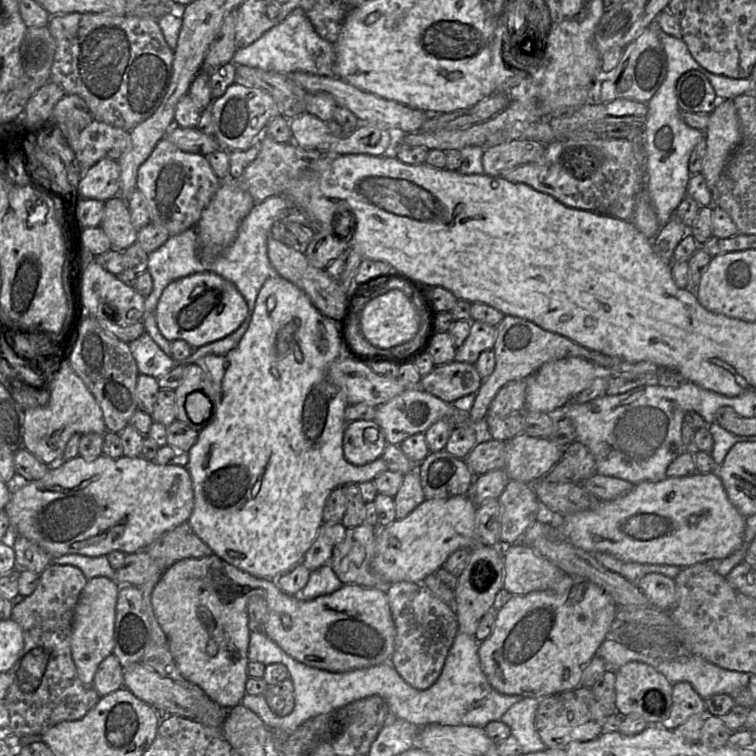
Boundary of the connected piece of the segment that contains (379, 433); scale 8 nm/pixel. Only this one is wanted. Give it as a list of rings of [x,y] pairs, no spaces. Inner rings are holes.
[[[354,420],[345,425],[343,454],[353,465],[365,465],[381,457],[386,444],[383,430],[375,420]]]

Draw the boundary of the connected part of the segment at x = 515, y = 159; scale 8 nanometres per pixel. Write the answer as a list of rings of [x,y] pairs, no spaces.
[[[512,140],[484,149],[482,164],[484,174],[501,176],[515,167],[538,159],[548,144],[535,140]]]

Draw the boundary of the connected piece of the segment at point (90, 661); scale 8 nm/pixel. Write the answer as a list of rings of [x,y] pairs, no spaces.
[[[94,577],[87,581],[74,609],[71,653],[78,676],[85,685],[93,685],[99,664],[113,653],[116,604],[120,588],[110,578]]]

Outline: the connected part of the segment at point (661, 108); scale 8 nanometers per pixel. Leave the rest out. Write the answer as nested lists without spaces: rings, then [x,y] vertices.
[[[660,28],[658,36],[667,56],[666,77],[647,102],[648,114],[644,125],[644,147],[647,152],[647,191],[655,209],[657,220],[662,227],[675,215],[676,209],[687,193],[691,174],[689,158],[694,147],[705,137],[705,132],[688,126],[681,118],[681,109],[676,97],[676,85],[679,78],[690,70],[703,73],[709,80],[718,99],[734,99],[753,91],[750,78],[734,79],[711,73],[702,67],[691,55],[682,38],[671,36]]]

